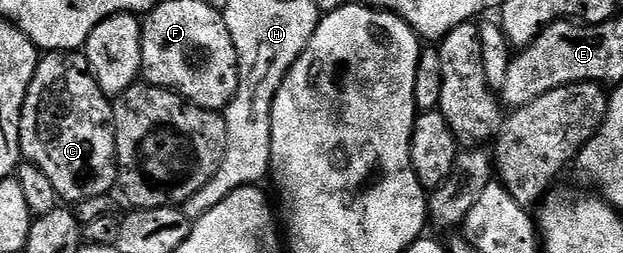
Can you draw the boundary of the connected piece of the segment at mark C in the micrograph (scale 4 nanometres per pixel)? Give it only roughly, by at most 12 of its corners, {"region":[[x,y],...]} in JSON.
{"region":[[49,51],[20,153],[65,204],[117,186],[113,100],[80,51]]}

